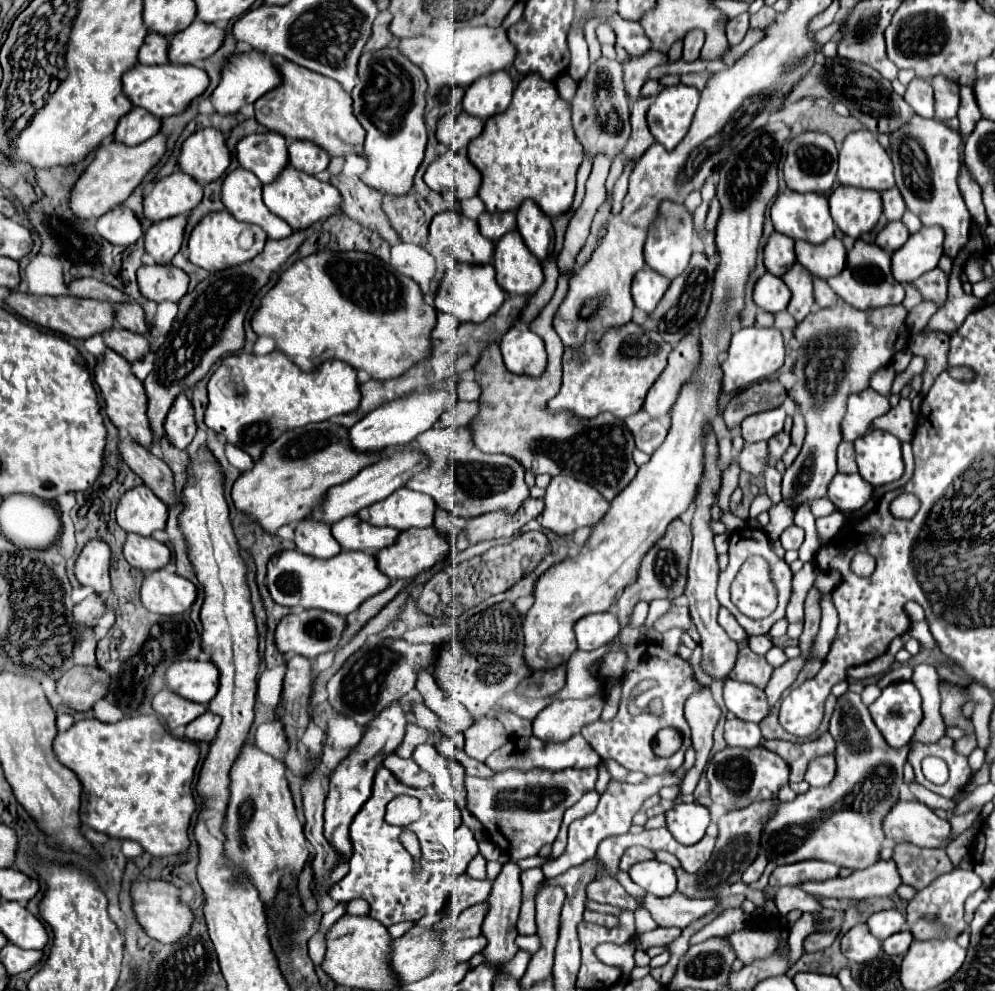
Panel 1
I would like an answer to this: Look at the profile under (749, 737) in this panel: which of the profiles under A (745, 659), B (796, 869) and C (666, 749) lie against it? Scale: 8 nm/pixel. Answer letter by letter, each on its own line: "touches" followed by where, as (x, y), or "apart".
A: apart
B: apart
C: apart

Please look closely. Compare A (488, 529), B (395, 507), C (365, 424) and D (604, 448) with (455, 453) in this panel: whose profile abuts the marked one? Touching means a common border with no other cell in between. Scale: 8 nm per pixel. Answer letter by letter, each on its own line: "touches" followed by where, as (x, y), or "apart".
A: touches (500, 511)
B: touches (421, 493)
C: touches (406, 443)
D: touches (494, 453)

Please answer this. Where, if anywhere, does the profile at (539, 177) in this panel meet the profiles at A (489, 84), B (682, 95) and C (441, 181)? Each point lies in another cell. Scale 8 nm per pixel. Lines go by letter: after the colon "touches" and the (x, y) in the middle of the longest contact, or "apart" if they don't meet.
A: touches (507, 106)
B: apart
C: touches (473, 165)

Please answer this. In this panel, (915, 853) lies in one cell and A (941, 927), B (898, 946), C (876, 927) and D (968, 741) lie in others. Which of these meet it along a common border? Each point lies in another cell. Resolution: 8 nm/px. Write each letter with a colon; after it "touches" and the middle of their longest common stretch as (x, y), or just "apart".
A: touches (931, 882)
B: apart
C: apart
D: apart

